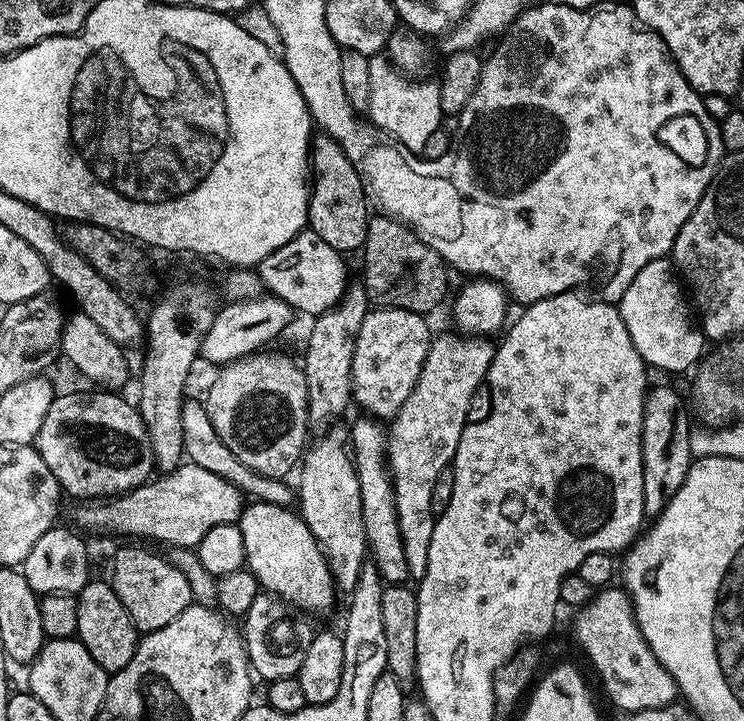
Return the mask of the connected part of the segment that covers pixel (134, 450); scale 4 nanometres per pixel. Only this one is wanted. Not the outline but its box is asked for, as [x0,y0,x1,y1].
[34,390,154,502]

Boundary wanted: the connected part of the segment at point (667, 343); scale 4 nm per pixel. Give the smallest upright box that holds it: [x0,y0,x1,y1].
[618,258,706,372]

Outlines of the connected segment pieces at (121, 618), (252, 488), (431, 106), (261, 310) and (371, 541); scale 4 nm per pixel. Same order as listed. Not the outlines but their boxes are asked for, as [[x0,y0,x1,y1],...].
[[76,579,138,674],[180,398,294,508],[367,54,444,154],[200,294,294,366],[350,418,412,585]]

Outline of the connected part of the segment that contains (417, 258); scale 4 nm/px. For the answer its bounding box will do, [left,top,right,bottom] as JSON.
[362,214,450,314]

